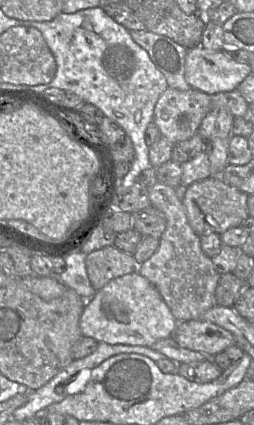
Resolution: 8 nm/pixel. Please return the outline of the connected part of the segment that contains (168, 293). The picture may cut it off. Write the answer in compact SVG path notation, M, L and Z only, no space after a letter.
M157 182L149 188L149 199L151 206L164 214L166 228L159 239L157 251L145 262L139 264L137 271L157 288L177 322L201 319L207 310L216 305L215 290L220 274L215 270L212 258L202 251L201 237L191 228L183 201L177 197L176 189Z

